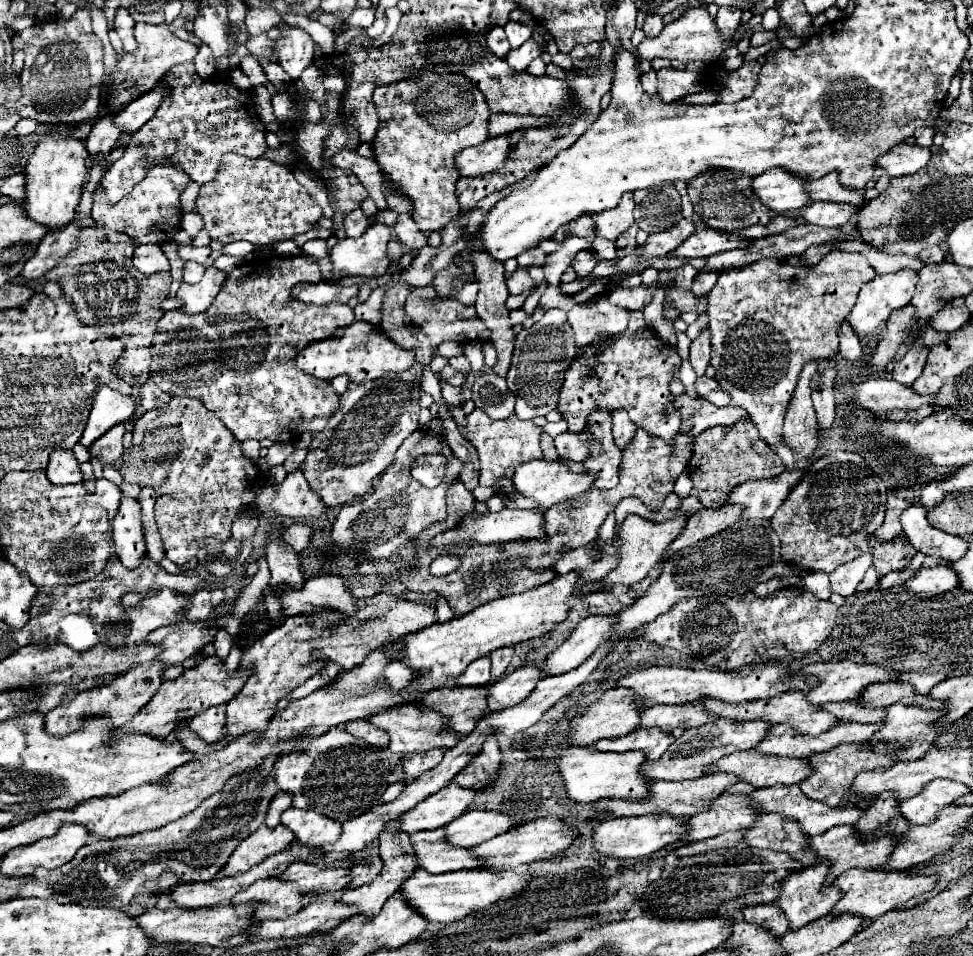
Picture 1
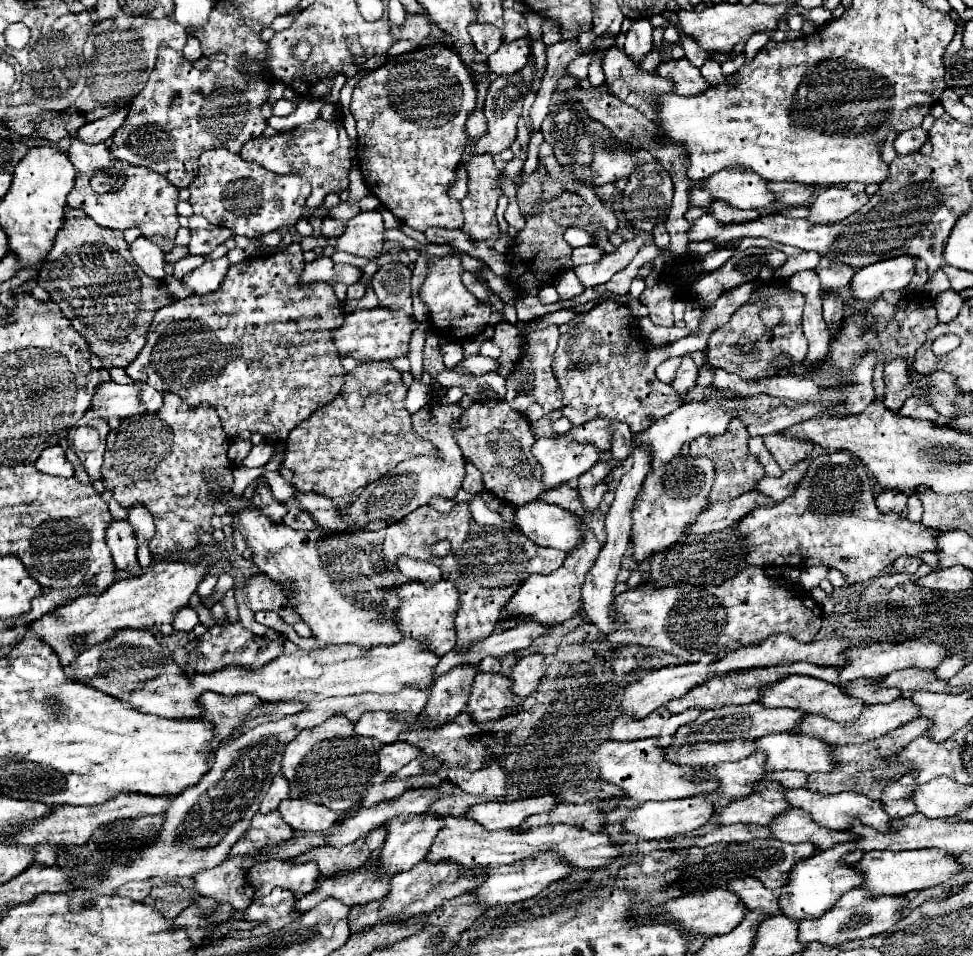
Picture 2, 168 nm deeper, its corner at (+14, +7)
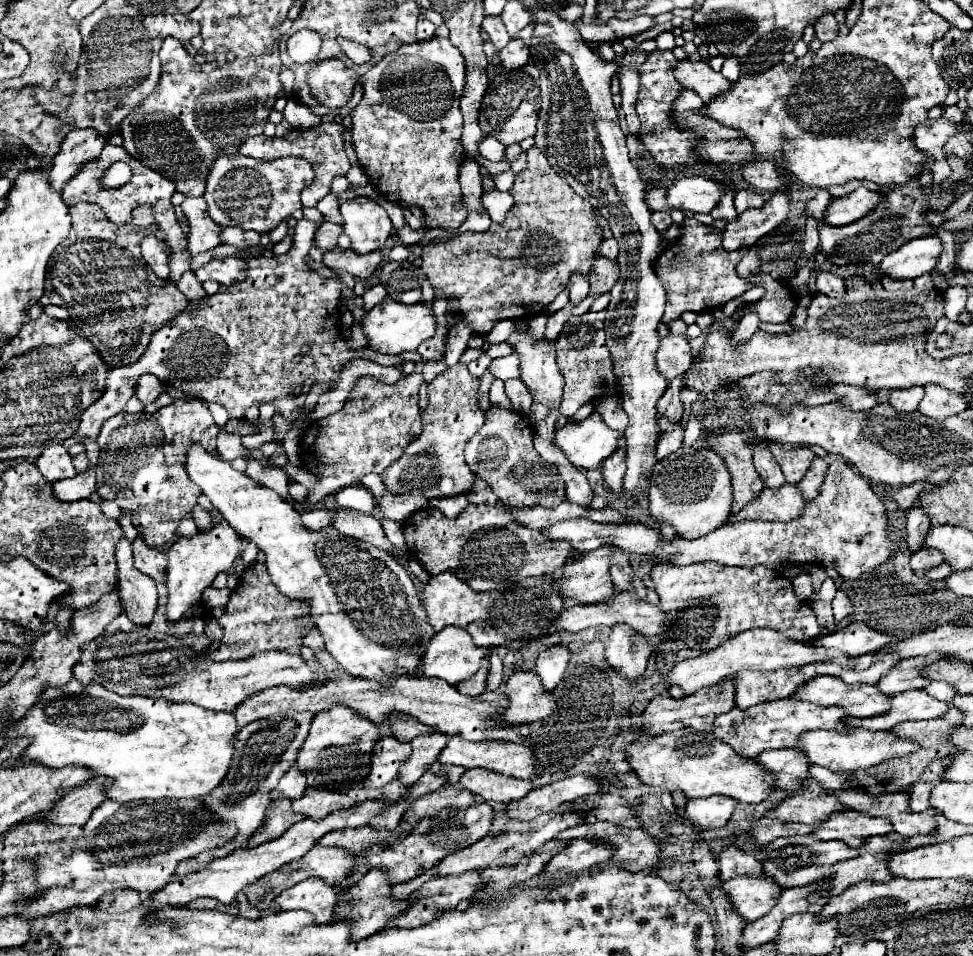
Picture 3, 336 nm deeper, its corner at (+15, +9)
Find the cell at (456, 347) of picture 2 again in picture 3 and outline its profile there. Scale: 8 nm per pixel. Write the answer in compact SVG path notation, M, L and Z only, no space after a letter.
M463 320L457 322L457 324L449 330L449 334L447 334L447 344L445 344L445 356L443 356L447 368L451 368L451 366L455 366L455 364L459 362L459 356L465 352L467 340L469 340L471 334L473 334L471 326L469 326L467 322L463 322Z

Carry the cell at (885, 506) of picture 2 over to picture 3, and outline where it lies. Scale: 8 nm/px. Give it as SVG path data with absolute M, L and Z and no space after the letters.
M915 482L911 486L903 486L899 488L899 492L895 494L895 502L899 504L901 510L909 510L915 506L921 490L933 490L933 484L931 482Z

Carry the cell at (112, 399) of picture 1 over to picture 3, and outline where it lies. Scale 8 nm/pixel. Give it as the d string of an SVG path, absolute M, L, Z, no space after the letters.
M145 374L139 378L139 384L135 388L135 396L143 402L143 404L151 404L155 402L155 398L167 390L167 384L163 380L159 380L157 376Z

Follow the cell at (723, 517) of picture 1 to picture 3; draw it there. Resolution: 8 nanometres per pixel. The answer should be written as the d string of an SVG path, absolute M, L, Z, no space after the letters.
M785 484L777 492L765 488L757 500L753 500L737 516L731 516L729 522L741 522L741 520L789 522L793 518L799 518L803 512L805 512L805 498L801 490L797 490L793 484Z

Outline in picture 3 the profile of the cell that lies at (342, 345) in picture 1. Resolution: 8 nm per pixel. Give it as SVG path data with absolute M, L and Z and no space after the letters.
M387 296L383 302L373 306L365 314L365 320L363 320L361 328L363 328L363 334L367 336L369 344L377 352L401 354L401 352L407 352L407 350L417 350L417 346L423 340L431 338L435 334L437 320L435 320L433 308L423 304L423 302L419 302L419 304L403 304L403 302L397 302L397 300Z

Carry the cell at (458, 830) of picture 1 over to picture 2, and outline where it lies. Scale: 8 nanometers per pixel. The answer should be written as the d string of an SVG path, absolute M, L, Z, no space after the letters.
M548 796L524 798L516 802L482 802L472 806L466 812L466 818L478 822L486 830L502 830L502 828L516 828L520 822L532 814L548 812L556 800Z

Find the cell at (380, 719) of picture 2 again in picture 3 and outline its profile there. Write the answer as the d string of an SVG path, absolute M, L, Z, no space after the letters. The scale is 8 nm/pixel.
M393 716L389 722L393 726L393 736L397 736L399 740L405 740L405 742L411 742L415 736L421 736L421 734L433 734L433 732L437 732L431 726L421 724L419 720L407 718L407 716L405 718L403 716Z

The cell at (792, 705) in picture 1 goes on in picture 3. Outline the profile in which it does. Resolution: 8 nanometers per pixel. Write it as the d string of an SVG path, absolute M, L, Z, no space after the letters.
M815 676L801 686L793 698L825 706L841 706L855 718L871 718L889 710L891 696L871 684L845 684L835 676Z

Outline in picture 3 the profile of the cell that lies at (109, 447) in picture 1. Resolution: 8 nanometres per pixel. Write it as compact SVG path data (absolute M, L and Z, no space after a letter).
M91 464L85 472L77 474L75 478L59 480L55 484L57 490L53 490L53 496L61 502L75 502L75 500L81 500L81 498L89 498L89 494L95 492L96 466L97 464Z

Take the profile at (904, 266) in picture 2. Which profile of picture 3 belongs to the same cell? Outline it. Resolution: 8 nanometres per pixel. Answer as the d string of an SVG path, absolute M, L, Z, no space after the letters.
M937 236L915 238L881 262L879 276L885 274L895 280L919 278L923 274L933 272L941 252L943 252L943 242Z

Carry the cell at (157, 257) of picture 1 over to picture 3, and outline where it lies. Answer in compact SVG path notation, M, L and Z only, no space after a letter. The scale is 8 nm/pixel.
M147 236L141 244L141 252L147 264L151 266L151 270L159 278L167 280L169 278L169 246L165 246L165 242L159 242L155 236Z

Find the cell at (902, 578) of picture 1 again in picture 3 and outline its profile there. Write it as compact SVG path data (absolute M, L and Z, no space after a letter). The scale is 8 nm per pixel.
M919 550L911 554L911 568L913 570L929 570L933 566L939 566L943 562L939 550Z

